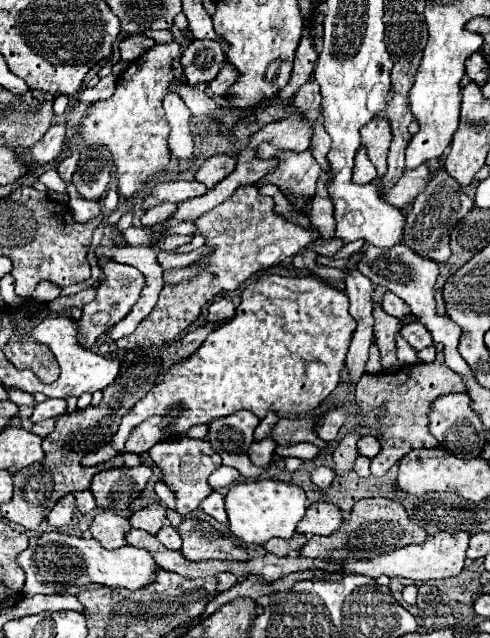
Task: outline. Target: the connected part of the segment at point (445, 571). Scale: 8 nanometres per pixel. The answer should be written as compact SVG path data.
M440 531L434 537L428 537L420 545L408 545L408 547L396 549L388 555L374 557L370 561L348 561L340 575L344 575L344 573L350 575L352 573L352 575L366 575L366 577L374 577L374 579L378 579L380 575L388 575L388 577L408 577L408 579L414 579L414 581L454 577L464 569L468 541L470 541L468 531L460 531L460 533L454 533L454 535L446 533L446 531Z

